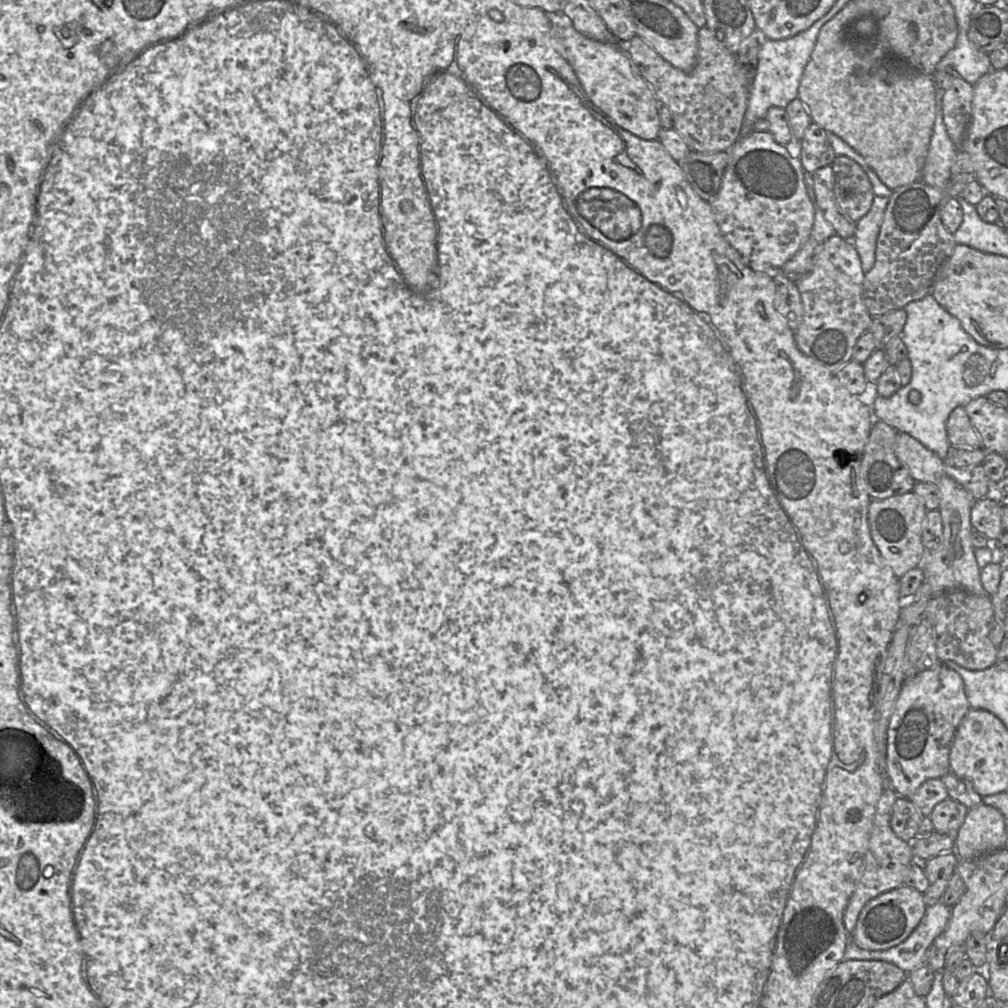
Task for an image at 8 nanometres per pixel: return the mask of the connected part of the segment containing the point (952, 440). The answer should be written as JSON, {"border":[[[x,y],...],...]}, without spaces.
{"border":[[[957,407],[952,411],[946,423],[946,429],[950,445],[970,449],[983,448],[981,438],[964,407]]]}

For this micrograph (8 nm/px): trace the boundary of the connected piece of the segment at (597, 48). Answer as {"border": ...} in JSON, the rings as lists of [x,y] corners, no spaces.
{"border":[[[562,13],[551,14],[554,45],[571,65],[586,96],[617,126],[644,140],[657,140],[662,129],[659,101],[625,48],[579,33]]]}

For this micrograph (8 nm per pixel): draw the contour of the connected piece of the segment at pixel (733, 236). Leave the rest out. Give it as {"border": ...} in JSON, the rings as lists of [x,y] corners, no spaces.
{"border":[[[752,131],[746,137],[740,137],[738,141],[731,147],[728,151],[729,153],[729,162],[725,168],[720,189],[716,195],[716,198],[710,206],[712,207],[716,222],[719,226],[719,229],[728,243],[738,252],[741,256],[743,262],[753,271],[758,273],[764,273],[771,278],[777,280],[781,276],[782,266],[790,260],[805,241],[811,236],[813,223],[814,223],[814,206],[811,203],[811,200],[808,196],[807,189],[804,181],[804,169],[802,167],[801,161],[799,158],[793,158],[788,149],[777,143],[774,140],[773,135],[769,131]]]}

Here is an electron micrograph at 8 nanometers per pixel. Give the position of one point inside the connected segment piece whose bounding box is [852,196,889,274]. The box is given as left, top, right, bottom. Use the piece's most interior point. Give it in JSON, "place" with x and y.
{"place":[865,237]}

